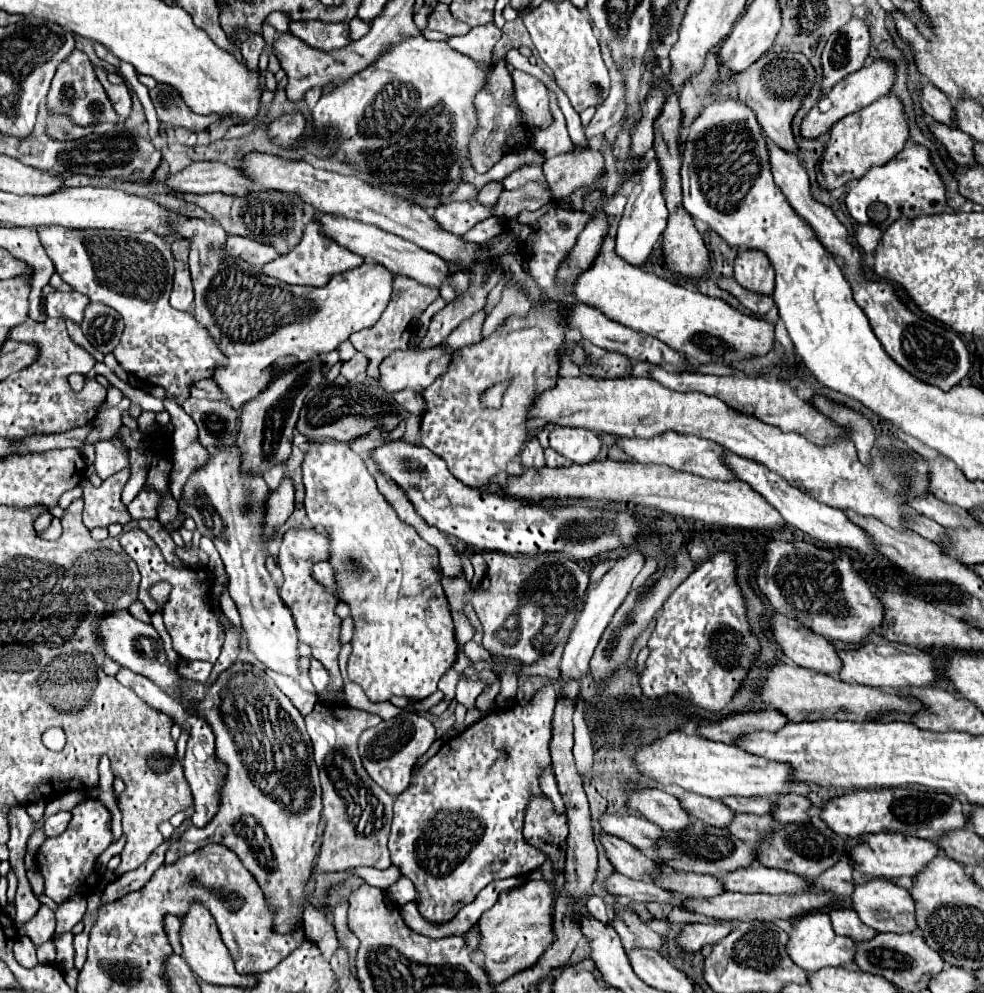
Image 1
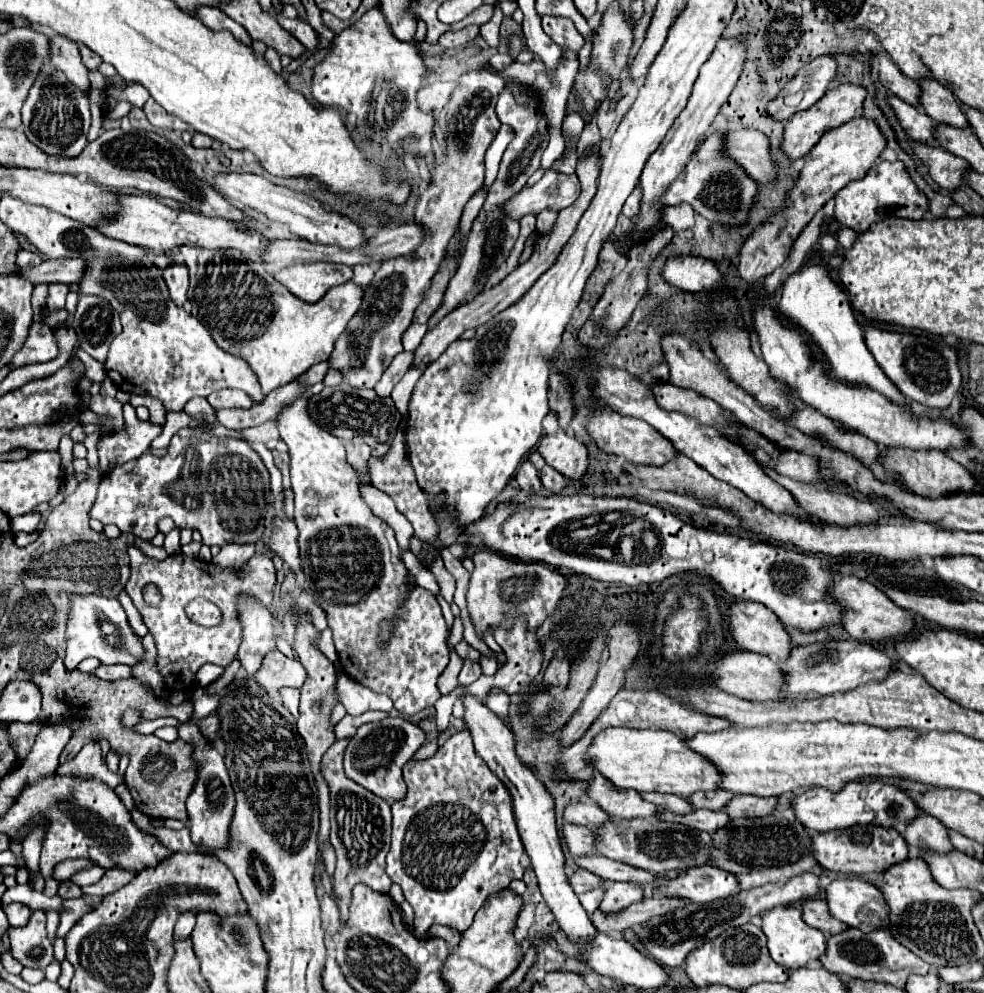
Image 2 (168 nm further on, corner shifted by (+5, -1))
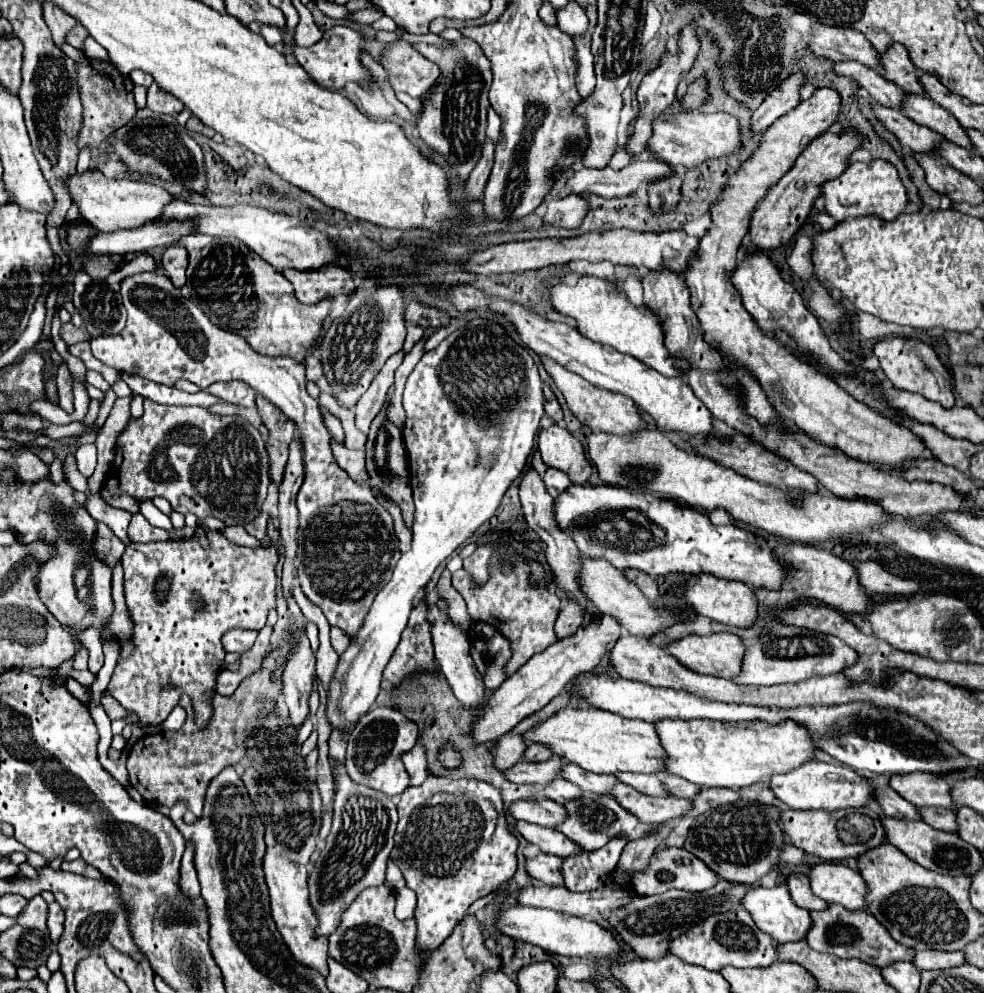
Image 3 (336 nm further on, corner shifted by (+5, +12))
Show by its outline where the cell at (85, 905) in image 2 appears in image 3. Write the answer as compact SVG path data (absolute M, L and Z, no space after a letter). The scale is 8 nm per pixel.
M52 902L48 906L48 930L50 930L52 942L56 944L64 930L64 910L58 906L58 902Z

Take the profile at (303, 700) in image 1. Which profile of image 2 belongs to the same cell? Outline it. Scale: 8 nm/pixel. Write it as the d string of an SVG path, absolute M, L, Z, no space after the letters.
M282 687L280 691L280 697L282 697L282 703L288 707L288 711L298 717L298 701L300 701L300 689L294 689L294 687Z

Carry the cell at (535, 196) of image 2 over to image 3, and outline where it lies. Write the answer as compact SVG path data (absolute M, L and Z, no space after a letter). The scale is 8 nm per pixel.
M658 160L648 162L634 162L624 170L612 170L612 168L586 168L578 166L574 170L574 176L568 180L568 186L574 188L576 194L582 192L594 192L602 198L622 198L630 196L638 190L640 182L652 182L654 178L666 178L666 174L672 174L674 170Z

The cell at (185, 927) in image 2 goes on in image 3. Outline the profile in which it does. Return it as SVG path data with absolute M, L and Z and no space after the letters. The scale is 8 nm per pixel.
M186 844L186 852L182 856L180 886L182 886L182 892L190 898L196 898L200 894L200 882L198 882L198 874L194 868L194 848L190 844Z

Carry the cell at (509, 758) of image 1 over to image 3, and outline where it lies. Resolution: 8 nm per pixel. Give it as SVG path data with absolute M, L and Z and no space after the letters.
M428 776L424 784L402 792L398 816L400 820L394 834L396 844L390 856L400 866L408 888L414 890L418 896L414 912L414 918L418 922L416 952L428 954L450 936L456 924L464 918L466 910L478 898L494 892L498 886L514 876L518 840L510 834L510 828L506 824L500 790L490 788L488 782L480 780L446 780Z

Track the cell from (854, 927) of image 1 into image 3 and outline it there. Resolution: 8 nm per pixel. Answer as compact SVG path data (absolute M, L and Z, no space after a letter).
M790 874L786 878L786 886L790 892L790 898L796 906L804 908L804 910L822 910L826 908L826 904L812 894L810 886L808 886L808 878L804 874Z

